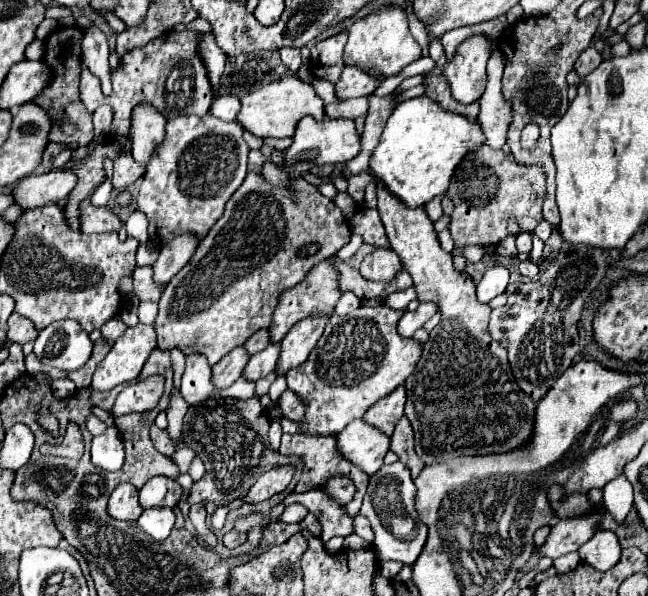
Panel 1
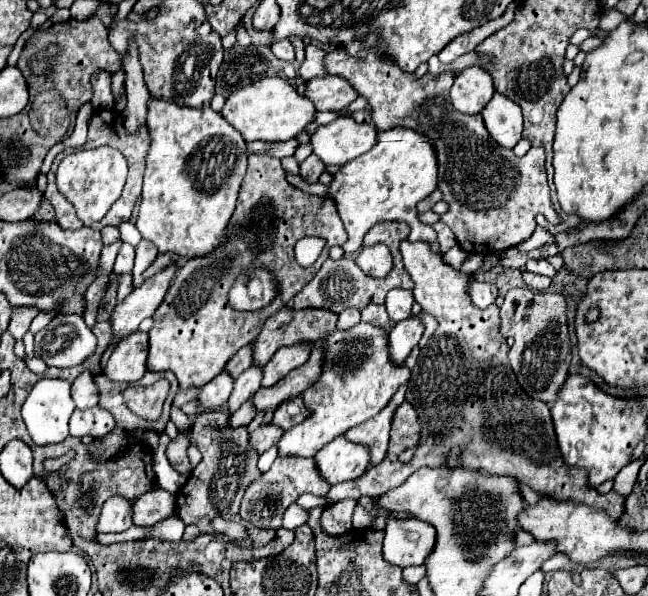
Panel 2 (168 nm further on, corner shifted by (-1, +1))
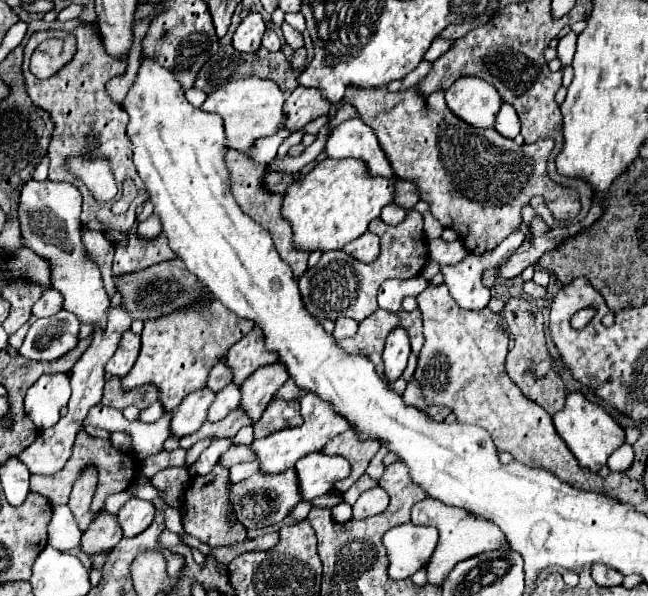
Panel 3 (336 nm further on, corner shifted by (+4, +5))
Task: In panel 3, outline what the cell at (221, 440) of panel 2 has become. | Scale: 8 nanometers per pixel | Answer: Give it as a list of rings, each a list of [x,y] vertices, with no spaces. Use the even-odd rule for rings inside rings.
[[[216,465],[212,473],[204,475],[204,477],[194,477],[190,483],[190,491],[186,493],[186,511],[188,517],[182,521],[184,529],[188,535],[200,539],[202,543],[208,543],[210,547],[222,547],[222,545],[232,545],[232,543],[240,543],[246,539],[246,529],[242,525],[234,525],[228,527],[228,469]]]

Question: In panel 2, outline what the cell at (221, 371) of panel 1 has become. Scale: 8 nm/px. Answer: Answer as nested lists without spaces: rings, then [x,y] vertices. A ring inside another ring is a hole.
[[[227,371],[219,373],[215,379],[209,381],[209,385],[201,387],[201,391],[197,395],[197,401],[203,405],[205,411],[223,405],[229,399],[231,391],[233,391],[233,381],[235,379]]]

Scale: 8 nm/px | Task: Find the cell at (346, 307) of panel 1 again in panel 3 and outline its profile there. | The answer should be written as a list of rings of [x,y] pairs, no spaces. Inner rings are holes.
[[[340,319],[336,321],[336,329],[334,329],[334,339],[340,341],[340,339],[346,339],[346,337],[354,337],[358,331],[358,323],[352,321],[352,319]]]

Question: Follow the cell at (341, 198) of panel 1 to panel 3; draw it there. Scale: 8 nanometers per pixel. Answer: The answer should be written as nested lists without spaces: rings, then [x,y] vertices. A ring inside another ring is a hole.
[[[246,77],[246,79],[230,81],[228,85],[222,85],[220,89],[208,93],[200,109],[218,113],[224,119],[226,147],[244,153],[254,145],[256,139],[274,135],[276,131],[282,129],[284,123],[282,105],[284,105],[284,95],[274,81],[260,79],[260,77]]]

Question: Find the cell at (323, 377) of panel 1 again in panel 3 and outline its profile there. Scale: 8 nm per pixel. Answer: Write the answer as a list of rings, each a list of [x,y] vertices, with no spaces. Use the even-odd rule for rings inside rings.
[[[306,393],[300,399],[300,405],[302,405],[302,419],[304,419],[304,423],[300,427],[276,431],[276,433],[272,433],[264,439],[256,439],[252,443],[252,451],[256,453],[256,461],[260,463],[260,467],[258,467],[260,473],[278,475],[286,469],[292,469],[300,457],[320,451],[330,439],[334,439],[338,433],[348,429],[348,425],[344,425],[344,421],[340,421],[340,417],[336,417],[336,413],[332,413],[332,409],[328,409],[328,405],[324,405],[324,401],[320,401],[318,397],[312,397],[312,393]]]

